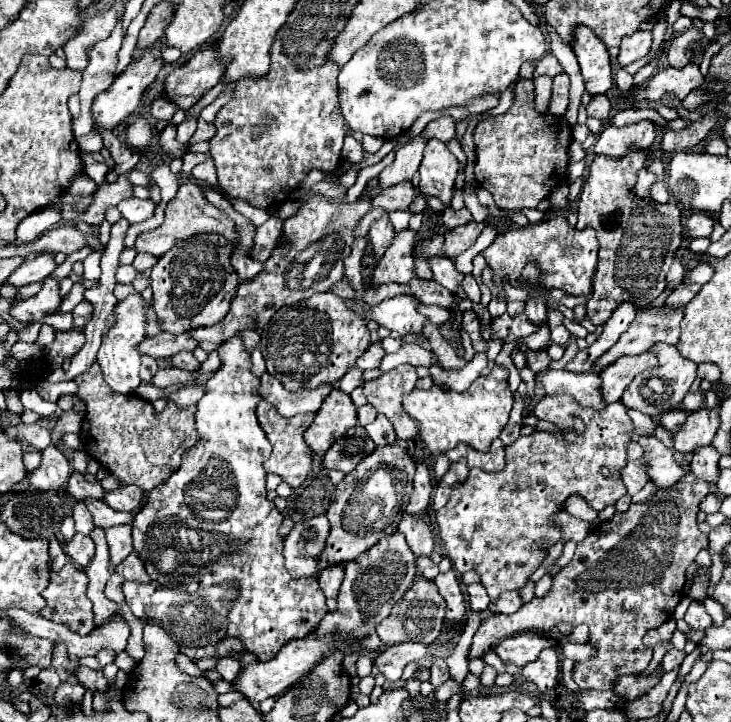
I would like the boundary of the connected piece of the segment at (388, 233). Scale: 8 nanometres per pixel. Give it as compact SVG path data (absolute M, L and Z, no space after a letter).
M383 216L371 224L369 238L371 238L373 252L375 252L377 260L381 260L383 252L389 248L391 240L393 240L393 236L395 236L395 230L393 230L393 224L389 222L389 216Z

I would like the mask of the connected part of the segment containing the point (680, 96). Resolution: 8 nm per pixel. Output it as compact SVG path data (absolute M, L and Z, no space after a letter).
M687 64L685 68L663 68L659 70L647 84L647 98L651 102L659 102L665 92L667 94L677 94L677 100L685 100L685 96L707 84L709 80L701 74L697 64Z

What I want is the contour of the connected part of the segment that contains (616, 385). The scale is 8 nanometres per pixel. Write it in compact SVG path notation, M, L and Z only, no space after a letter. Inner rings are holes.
M647 350L637 356L621 356L621 360L615 360L609 368L605 368L605 372L599 374L603 382L601 390L603 390L605 402L611 404L611 402L621 400L625 386L629 386L637 374L653 366L657 366L657 356L653 350Z

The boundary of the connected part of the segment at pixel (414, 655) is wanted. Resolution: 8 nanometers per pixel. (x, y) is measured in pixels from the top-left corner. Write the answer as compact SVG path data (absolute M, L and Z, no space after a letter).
M397 644L375 654L373 664L387 680L399 680L407 664L421 664L429 656L425 644Z

